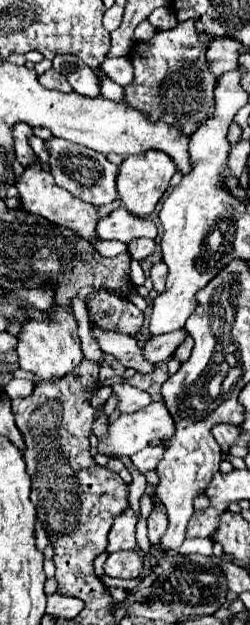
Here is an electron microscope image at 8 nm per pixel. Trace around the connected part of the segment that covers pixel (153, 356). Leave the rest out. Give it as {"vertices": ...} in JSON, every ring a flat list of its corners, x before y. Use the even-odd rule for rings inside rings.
{"vertices":[[174,330,170,334,162,334,162,336,152,336,150,340,146,340,146,344,142,346,142,354,148,362,158,364,168,360,174,350,180,346,180,342,186,338,186,330]]}

